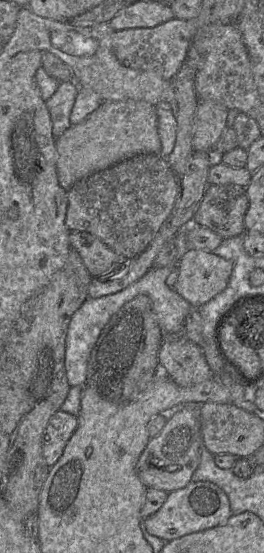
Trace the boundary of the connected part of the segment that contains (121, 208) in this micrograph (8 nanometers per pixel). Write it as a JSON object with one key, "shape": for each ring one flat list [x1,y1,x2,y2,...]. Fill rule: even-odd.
{"shape":[[159,154,134,155,75,183,68,190,65,224,70,232,91,233,130,260,148,247,171,213,178,180,166,158]]}

